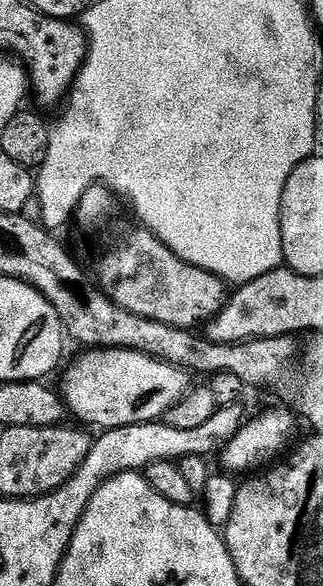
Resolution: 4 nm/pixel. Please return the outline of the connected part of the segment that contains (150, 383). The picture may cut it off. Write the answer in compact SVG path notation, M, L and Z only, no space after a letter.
M90 349L86 358L65 374L63 401L68 413L73 414L86 427L97 426L101 430L123 428L127 424L143 424L164 419L169 411L185 399L191 389L191 375L152 358L138 350L98 350Z

